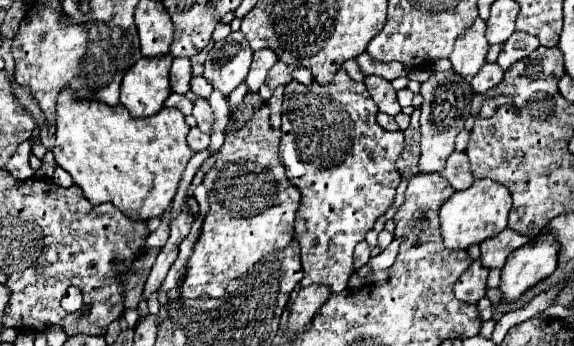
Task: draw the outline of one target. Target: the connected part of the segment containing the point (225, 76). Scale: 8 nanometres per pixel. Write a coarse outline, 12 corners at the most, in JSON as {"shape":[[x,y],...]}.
{"shape":[[241,31],[211,47],[205,73],[229,95],[245,81],[251,55]]}

